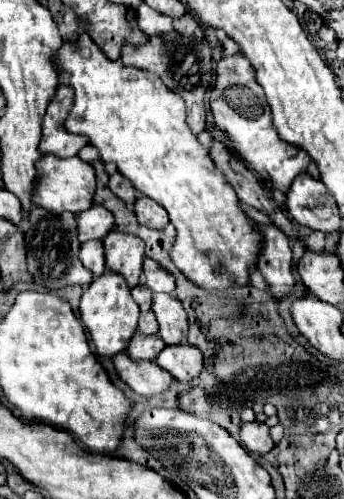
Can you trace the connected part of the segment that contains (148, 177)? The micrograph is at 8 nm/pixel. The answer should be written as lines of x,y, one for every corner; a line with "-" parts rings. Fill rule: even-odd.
83,23
79,29
81,35
77,47
65,43
59,49
59,63
65,71
71,73
71,87
75,89
75,105
69,119
65,121
65,127
71,133
87,135
91,139
91,145
99,149
105,163
115,163
119,173
125,175
135,189
167,209
169,219
177,229
177,237
169,253
175,267
189,281
209,291
225,291
229,287
249,285
249,273
257,265
265,237
255,221
251,221
241,209
235,189
225,183
225,175
219,173
213,159
209,157
209,151
189,129
181,95
167,89
155,73
145,73
143,69
125,67
119,61
109,61
105,53
93,43

